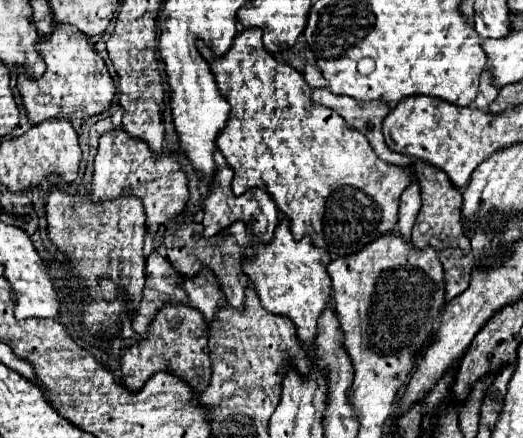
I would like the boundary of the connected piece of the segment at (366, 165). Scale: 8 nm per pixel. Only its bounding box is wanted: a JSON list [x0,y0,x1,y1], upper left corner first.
[208,28,412,258]

